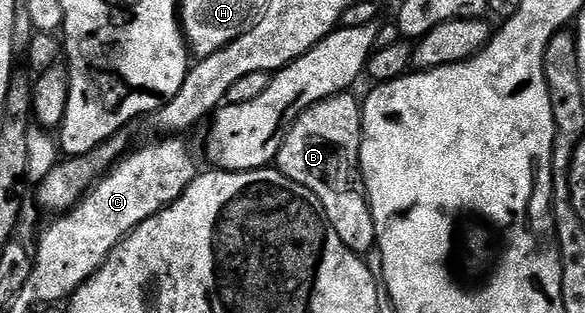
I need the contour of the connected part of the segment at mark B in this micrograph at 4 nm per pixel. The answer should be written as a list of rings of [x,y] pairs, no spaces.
[[[353,93],[332,95],[330,99],[311,105],[285,134],[275,167],[319,197],[327,221],[331,221],[335,233],[339,233],[339,241],[364,257],[376,248],[377,234],[361,176],[362,110],[362,104]]]

